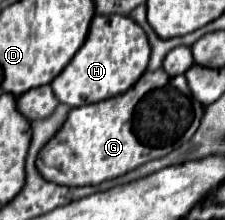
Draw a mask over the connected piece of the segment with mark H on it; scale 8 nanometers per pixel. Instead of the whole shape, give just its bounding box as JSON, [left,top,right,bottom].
[51,17,151,107]

